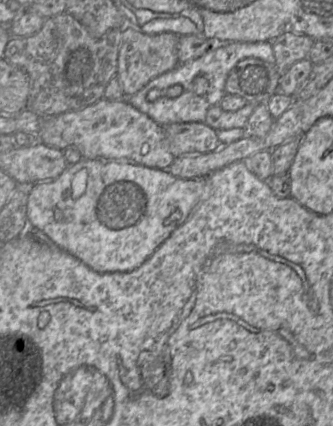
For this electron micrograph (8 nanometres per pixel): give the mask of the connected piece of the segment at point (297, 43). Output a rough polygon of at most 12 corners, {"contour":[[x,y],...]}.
{"contour":[[285,33],[272,42],[283,76],[308,57],[315,40]]}

